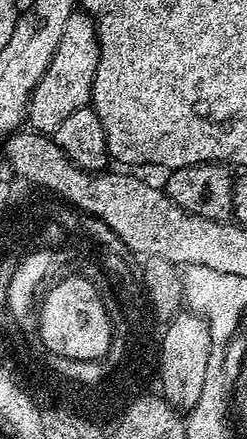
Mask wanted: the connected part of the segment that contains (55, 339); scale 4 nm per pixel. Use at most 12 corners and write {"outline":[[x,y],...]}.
{"outline":[[84,277],[60,278],[36,314],[49,353],[107,357],[114,330]]}

